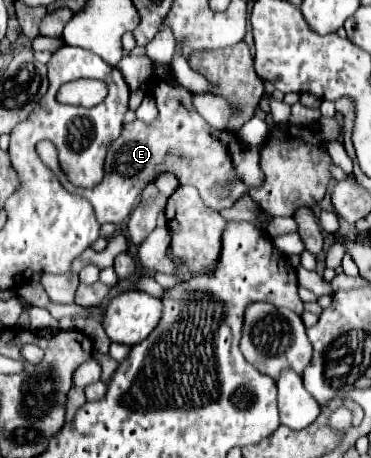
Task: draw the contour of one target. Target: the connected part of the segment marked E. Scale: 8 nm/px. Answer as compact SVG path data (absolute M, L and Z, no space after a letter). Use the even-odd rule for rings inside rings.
M165 77L153 83L153 97L157 101L159 119L153 125L147 125L143 121L133 121L123 127L119 139L109 147L105 167L109 169L95 189L77 189L73 187L63 171L57 171L57 179L63 183L65 189L71 193L81 193L87 197L87 201L95 209L97 221L103 223L121 223L125 221L133 207L137 205L137 199L143 191L143 187L153 181L163 171L173 171L181 185L193 185L201 193L203 201L213 207L215 211L221 211L223 207L229 207L237 197L247 195L251 187L257 187L261 183L261 169L259 169L259 145L243 149L237 137L231 133L231 147L227 139L227 147L223 147L221 139L213 133L211 125L195 111L191 103L191 91L177 85L173 79ZM217 187L227 187L229 197L209 197Z

